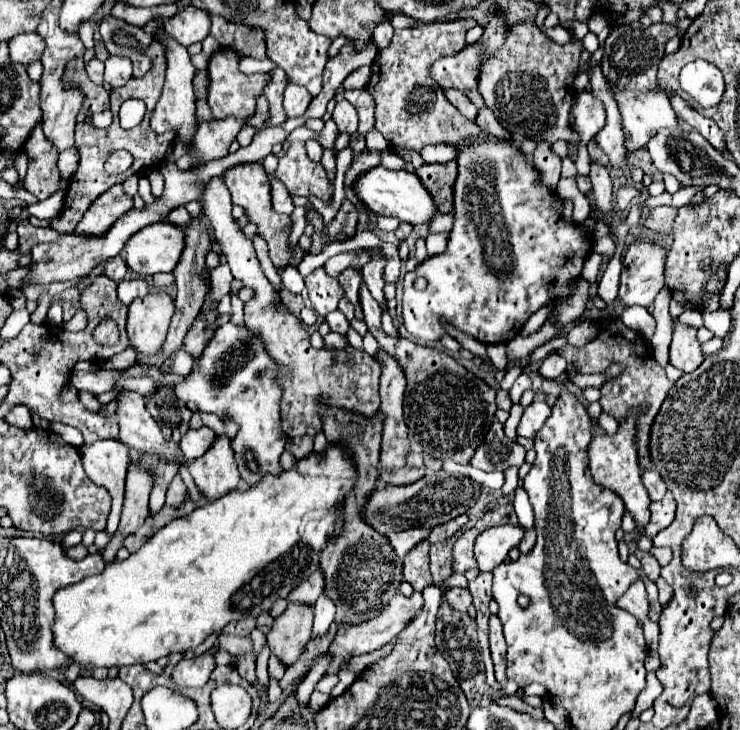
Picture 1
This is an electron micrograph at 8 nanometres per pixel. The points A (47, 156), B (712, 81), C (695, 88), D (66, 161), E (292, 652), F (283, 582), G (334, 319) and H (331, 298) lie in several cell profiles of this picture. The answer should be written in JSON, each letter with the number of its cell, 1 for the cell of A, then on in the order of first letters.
{"A":1,"B":2,"C":2,"D":3,"E":4,"F":5,"G":6,"H":7}

